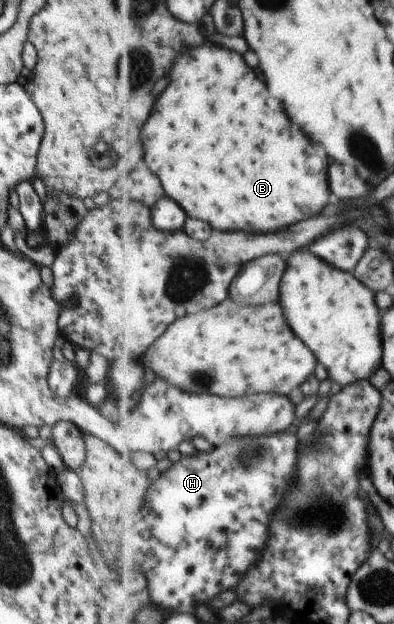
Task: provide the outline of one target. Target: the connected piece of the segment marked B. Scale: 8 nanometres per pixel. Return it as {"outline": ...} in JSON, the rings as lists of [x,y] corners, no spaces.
{"outline":[[[202,45],[200,49],[192,49],[192,53],[182,53],[176,59],[176,65],[172,67],[168,77],[170,77],[170,85],[156,99],[156,105],[152,109],[152,117],[148,119],[148,123],[142,129],[142,141],[144,141],[144,147],[146,147],[146,163],[164,181],[166,196],[174,197],[184,207],[190,218],[196,217],[199,220],[210,221],[218,229],[232,229],[232,227],[244,229],[244,227],[248,227],[250,231],[262,229],[264,233],[270,233],[270,231],[284,229],[290,223],[320,215],[320,211],[326,207],[326,203],[330,199],[330,185],[328,185],[330,159],[328,159],[328,153],[326,153],[324,145],[320,145],[318,141],[312,141],[290,119],[290,115],[284,109],[284,103],[270,95],[266,83],[256,77],[256,73],[248,67],[248,63],[244,61],[244,57],[240,53],[236,53],[232,49],[226,49],[226,47],[222,49],[220,45]]]}

